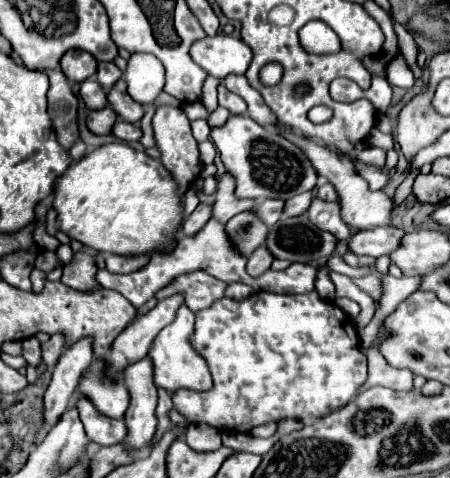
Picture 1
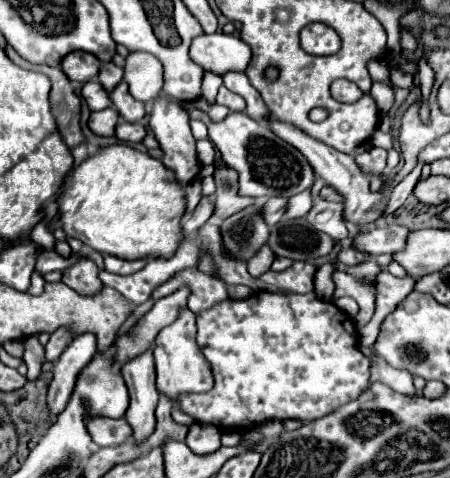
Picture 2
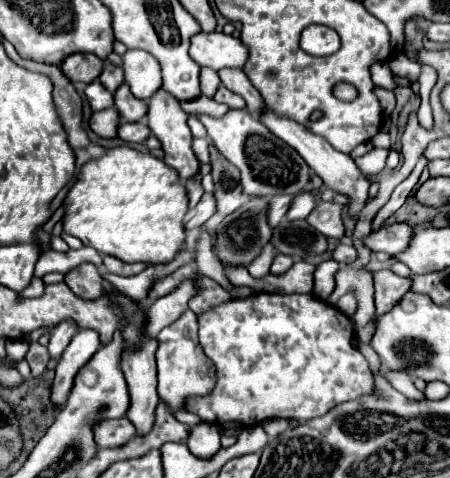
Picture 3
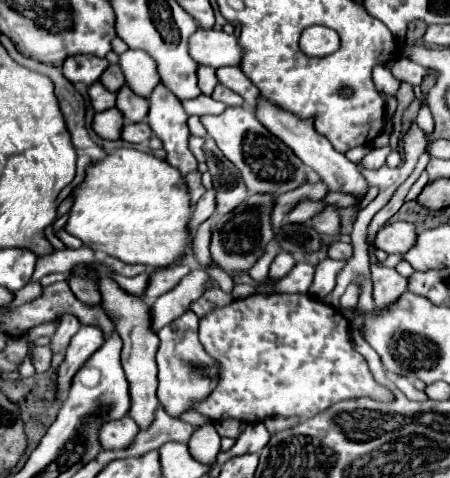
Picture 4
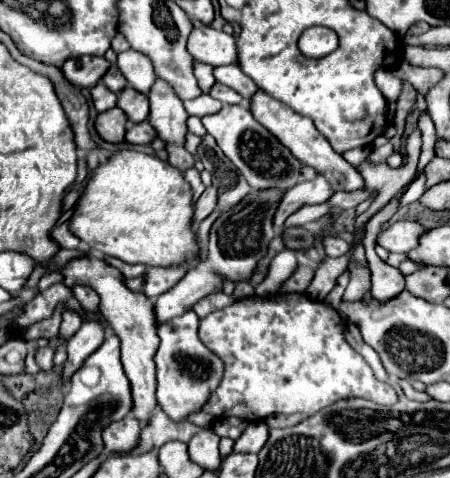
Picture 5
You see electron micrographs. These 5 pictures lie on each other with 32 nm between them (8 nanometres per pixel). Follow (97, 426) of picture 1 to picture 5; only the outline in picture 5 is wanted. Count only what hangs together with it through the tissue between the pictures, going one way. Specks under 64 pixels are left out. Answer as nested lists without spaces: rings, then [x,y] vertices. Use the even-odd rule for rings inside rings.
[[[126,416],[124,420],[110,424],[102,434],[106,450],[114,454],[130,454],[138,444],[140,430],[142,430],[140,422],[132,416]]]

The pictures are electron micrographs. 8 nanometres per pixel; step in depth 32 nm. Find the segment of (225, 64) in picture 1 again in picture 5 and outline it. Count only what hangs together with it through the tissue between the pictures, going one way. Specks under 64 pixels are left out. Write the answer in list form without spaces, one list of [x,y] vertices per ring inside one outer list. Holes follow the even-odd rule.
[[[212,26],[194,28],[188,38],[188,52],[210,66],[224,66],[236,62],[236,42],[234,36],[214,30]]]

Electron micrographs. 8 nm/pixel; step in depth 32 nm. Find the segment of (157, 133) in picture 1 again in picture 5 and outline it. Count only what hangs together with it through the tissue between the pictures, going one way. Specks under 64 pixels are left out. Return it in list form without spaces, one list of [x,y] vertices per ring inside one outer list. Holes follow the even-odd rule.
[[[156,78],[154,86],[148,92],[150,98],[150,116],[148,122],[156,128],[158,136],[166,140],[168,162],[180,172],[186,172],[194,166],[194,156],[184,148],[184,136],[188,132],[186,120],[188,112],[182,106],[182,100],[176,96],[172,86],[162,78]]]

